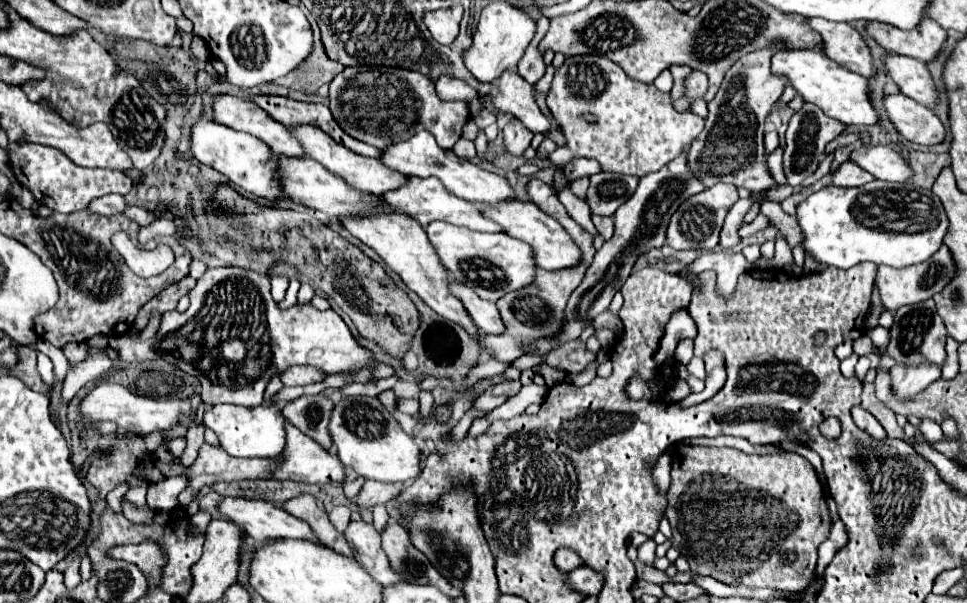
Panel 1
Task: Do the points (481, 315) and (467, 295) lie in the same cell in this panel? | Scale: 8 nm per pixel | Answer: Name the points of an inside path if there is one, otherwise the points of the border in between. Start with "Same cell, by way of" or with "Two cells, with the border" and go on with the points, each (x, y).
Same cell, by way of (471, 306)

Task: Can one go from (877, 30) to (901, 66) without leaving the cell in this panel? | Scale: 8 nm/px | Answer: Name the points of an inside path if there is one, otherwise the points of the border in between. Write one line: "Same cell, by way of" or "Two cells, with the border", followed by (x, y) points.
Two cells, with the border (888, 54), (893, 53), (894, 55), (905, 55), (906, 57), (912, 57), (912, 59), (919, 59), (920, 61), (927, 63)

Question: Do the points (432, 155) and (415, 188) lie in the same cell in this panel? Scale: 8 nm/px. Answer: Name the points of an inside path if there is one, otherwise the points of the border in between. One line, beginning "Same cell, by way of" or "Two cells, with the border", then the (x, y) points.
Two cells, with the border (409, 177), (418, 176), (421, 178), (433, 177), (439, 179), (442, 185), (450, 193), (456, 195), (456, 197), (484, 205)

